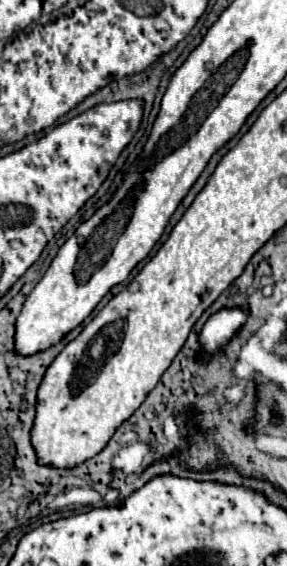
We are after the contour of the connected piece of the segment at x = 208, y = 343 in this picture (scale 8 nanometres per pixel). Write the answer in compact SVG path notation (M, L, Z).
M222 309L214 313L200 333L200 343L204 351L212 353L218 347L226 345L226 341L234 337L234 333L240 329L240 325L244 325L244 321L246 313L242 309Z

